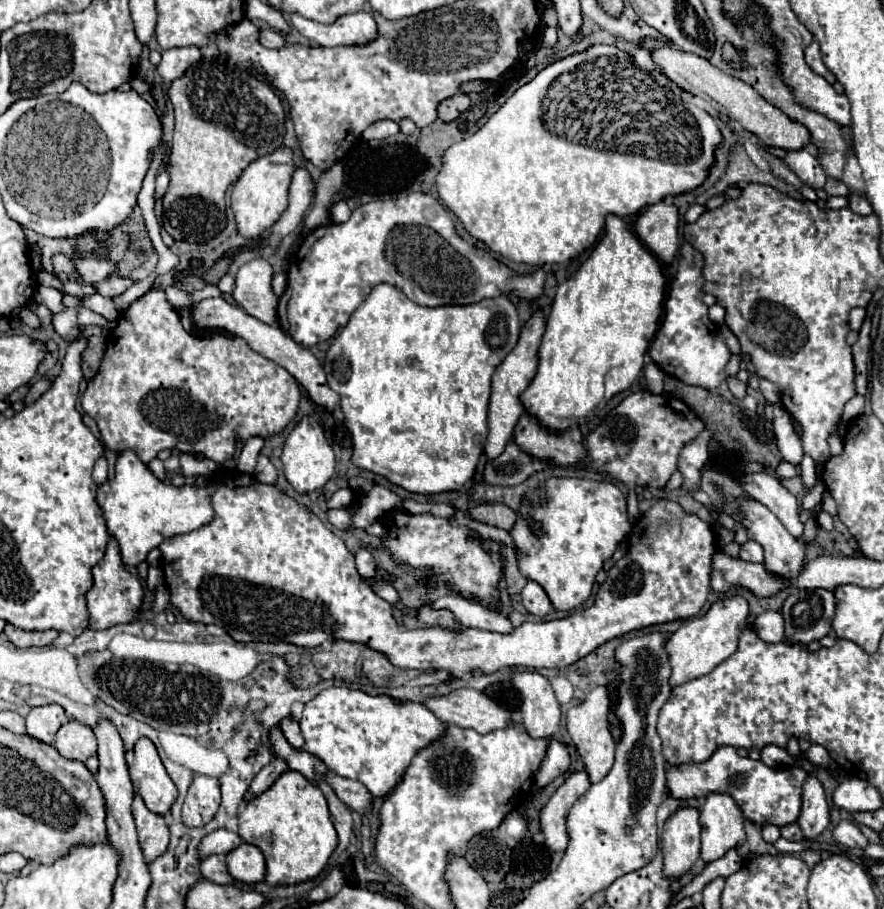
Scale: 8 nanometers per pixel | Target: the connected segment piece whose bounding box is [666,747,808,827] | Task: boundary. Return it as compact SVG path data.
M720 747L716 753L696 765L680 765L680 767L666 767L666 779L670 793L678 799L700 797L708 793L728 793L740 805L744 815L756 825L776 825L784 827L794 823L800 815L802 805L802 785L808 777L808 771L802 767L786 767L786 769L772 769L762 761L754 761L750 757L740 757L734 747Z

